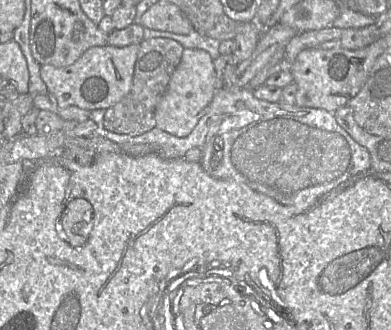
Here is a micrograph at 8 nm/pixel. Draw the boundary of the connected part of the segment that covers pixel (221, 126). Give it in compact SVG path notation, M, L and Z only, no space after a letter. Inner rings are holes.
M247 87L244 88L218 88L215 92L215 95L212 101L202 110L200 113L200 118L192 130L192 132L185 137L177 137L166 131L154 127L153 129L142 133L140 135L127 135L127 134L117 134L107 130L104 126L104 115L106 109L94 109L90 111L90 119L92 119L97 124L97 130L99 136L107 138L121 146L121 144L149 144L155 146L154 154L159 155L162 158L174 159L174 158L183 158L185 153L192 148L199 148L202 152L200 164L203 169L213 178L220 180L233 180L237 183L244 184L251 188L252 190L269 196L283 204L285 206L293 206L299 209L304 209L311 206L317 201L321 196L337 187L341 183L348 180L350 177L370 168L370 154L366 148L358 144L339 124L336 122L333 113L328 112L320 108L311 108L311 107L299 107L296 105L282 104L281 102L269 102L266 100L257 99L253 95L253 90L250 90ZM214 150L221 152L221 160L217 167L211 166L211 159L214 154Z

